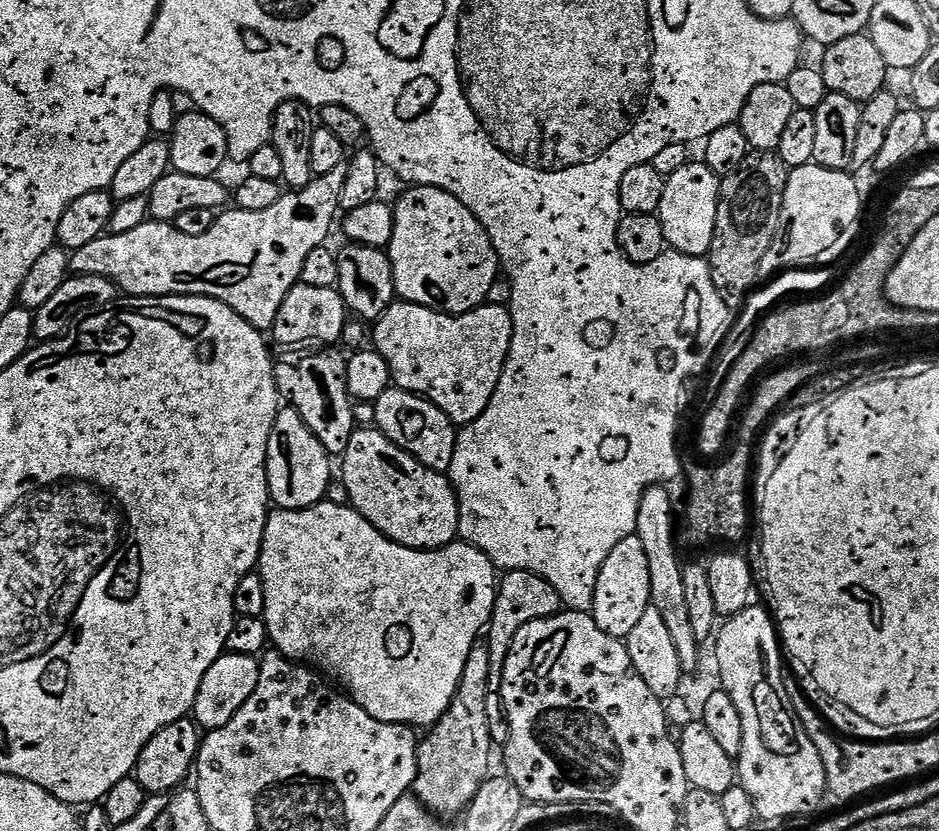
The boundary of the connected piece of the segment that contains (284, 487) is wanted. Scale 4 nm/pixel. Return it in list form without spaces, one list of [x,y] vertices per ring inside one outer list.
[[[291,406],[281,407],[274,426],[270,430],[270,442],[266,454],[268,494],[276,508],[298,510],[312,508],[328,495],[328,484],[334,479],[332,460],[328,449],[314,438],[310,426]]]

